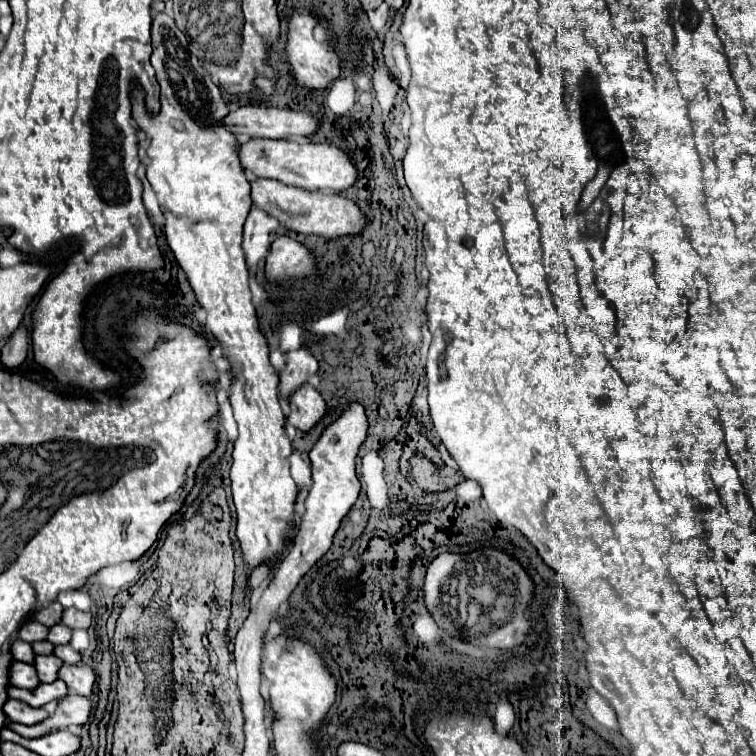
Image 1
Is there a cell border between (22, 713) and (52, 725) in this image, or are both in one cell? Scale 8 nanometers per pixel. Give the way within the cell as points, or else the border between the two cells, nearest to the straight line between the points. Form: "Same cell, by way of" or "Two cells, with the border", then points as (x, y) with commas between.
Two cells, with the border (7, 721), (19, 722), (26, 726), (42, 723), (57, 711), (57, 701)

